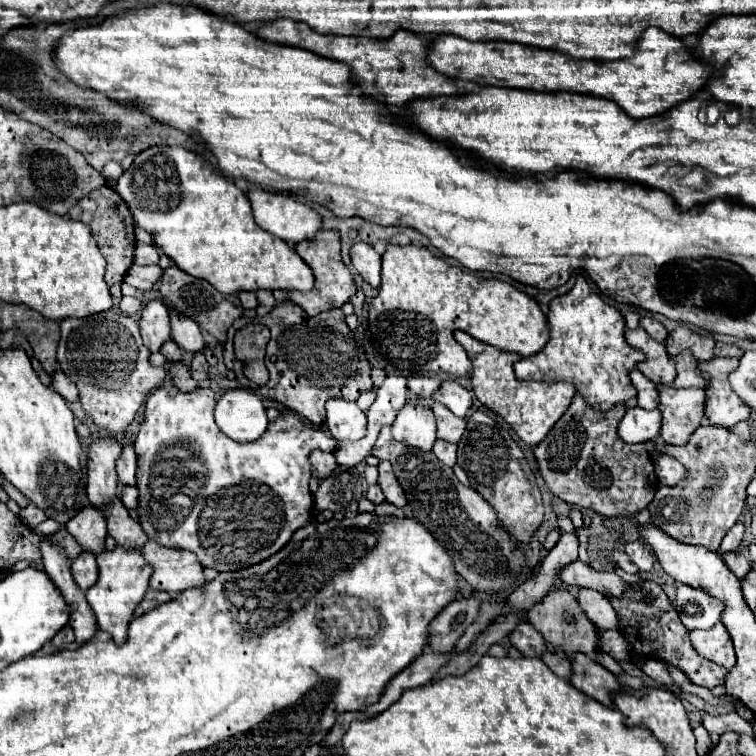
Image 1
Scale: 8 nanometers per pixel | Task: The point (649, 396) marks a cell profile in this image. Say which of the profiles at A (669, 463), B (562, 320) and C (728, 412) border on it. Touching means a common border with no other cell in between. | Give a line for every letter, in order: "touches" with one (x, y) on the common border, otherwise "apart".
A: apart
B: touches (631, 381)
C: apart

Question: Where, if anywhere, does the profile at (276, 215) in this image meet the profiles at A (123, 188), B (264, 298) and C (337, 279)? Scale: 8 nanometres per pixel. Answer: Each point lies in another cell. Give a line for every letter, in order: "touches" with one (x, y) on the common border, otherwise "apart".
A: touches (263, 228)
B: apart
C: touches (310, 238)

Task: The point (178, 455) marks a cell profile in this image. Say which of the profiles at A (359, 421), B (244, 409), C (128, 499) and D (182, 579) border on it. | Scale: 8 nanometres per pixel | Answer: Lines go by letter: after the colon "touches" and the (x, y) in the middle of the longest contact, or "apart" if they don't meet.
A: touches (333, 437)
B: touches (229, 436)
C: touches (138, 496)
D: touches (180, 549)

